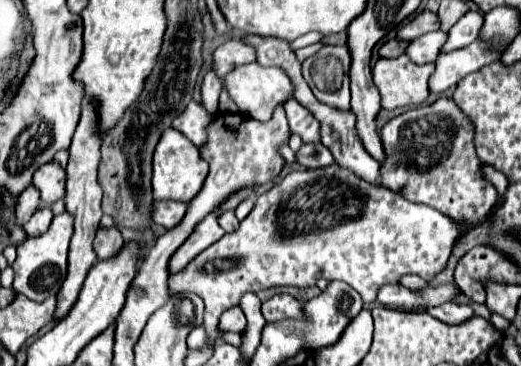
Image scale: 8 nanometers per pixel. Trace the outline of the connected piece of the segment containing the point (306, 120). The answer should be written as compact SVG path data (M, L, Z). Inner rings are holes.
M291 99L285 105L285 115L289 121L289 129L301 135L303 143L319 143L319 121L305 107L299 107L299 103Z

